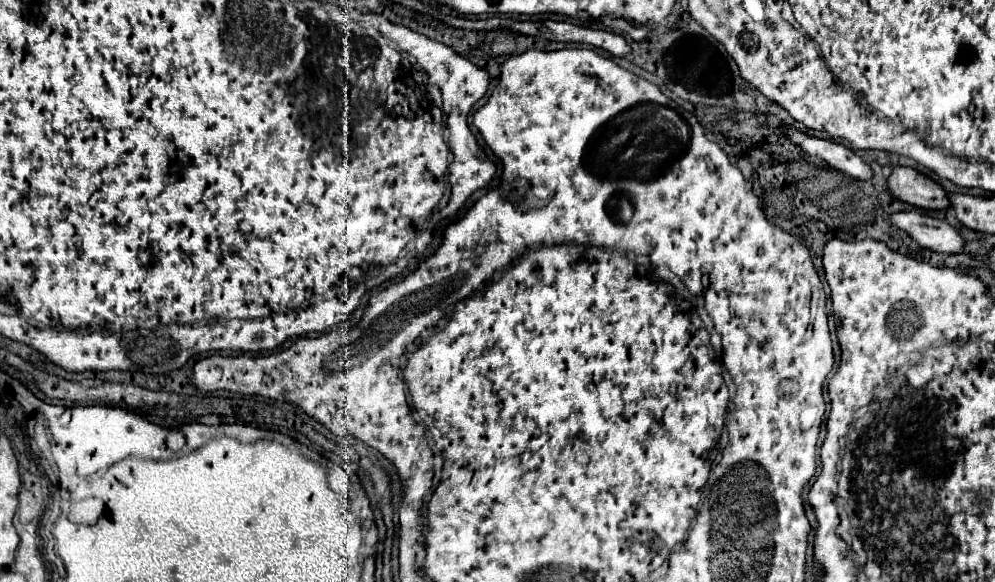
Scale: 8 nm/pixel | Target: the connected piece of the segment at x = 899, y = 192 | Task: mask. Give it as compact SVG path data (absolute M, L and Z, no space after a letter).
M894 167L892 175L888 179L890 191L894 197L926 211L938 211L938 209L948 209L950 199L946 189L932 181L930 177L918 173L916 169L910 167Z

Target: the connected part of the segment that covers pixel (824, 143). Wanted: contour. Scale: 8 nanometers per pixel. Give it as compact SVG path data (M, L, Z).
M786 129L786 137L792 139L794 143L798 143L808 155L818 155L820 159L824 159L830 167L834 167L838 171L844 171L844 173L848 173L856 179L864 179L864 181L870 181L874 177L872 167L868 163L864 163L852 149L848 149L832 139L814 139L796 129L794 131Z

